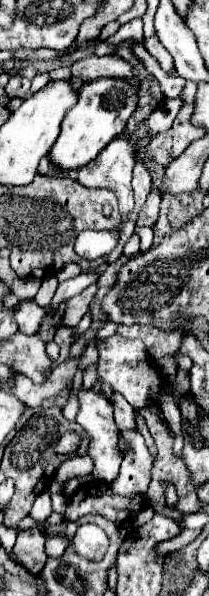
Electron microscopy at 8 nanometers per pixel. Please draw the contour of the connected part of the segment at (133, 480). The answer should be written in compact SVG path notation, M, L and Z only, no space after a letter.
M123 431L123 437L129 441L131 451L123 457L119 477L111 483L111 487L119 495L131 495L139 491L147 493L151 481L153 455L145 447L145 441L137 431Z

